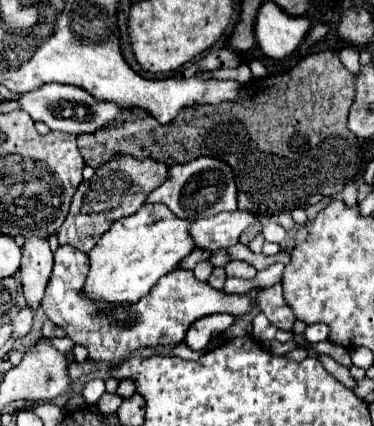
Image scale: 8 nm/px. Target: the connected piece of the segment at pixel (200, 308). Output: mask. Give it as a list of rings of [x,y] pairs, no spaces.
[[[59,245],[41,307],[55,325],[67,329],[65,333],[69,339],[87,347],[89,359],[111,365],[119,365],[125,357],[147,347],[175,347],[183,343],[189,325],[201,317],[213,313],[243,315],[253,307],[249,295],[219,291],[207,281],[199,281],[191,269],[175,269],[167,273],[151,289],[149,297],[133,305],[105,305],[105,301],[93,301],[85,295],[85,275],[89,275],[89,257],[73,245]]]

